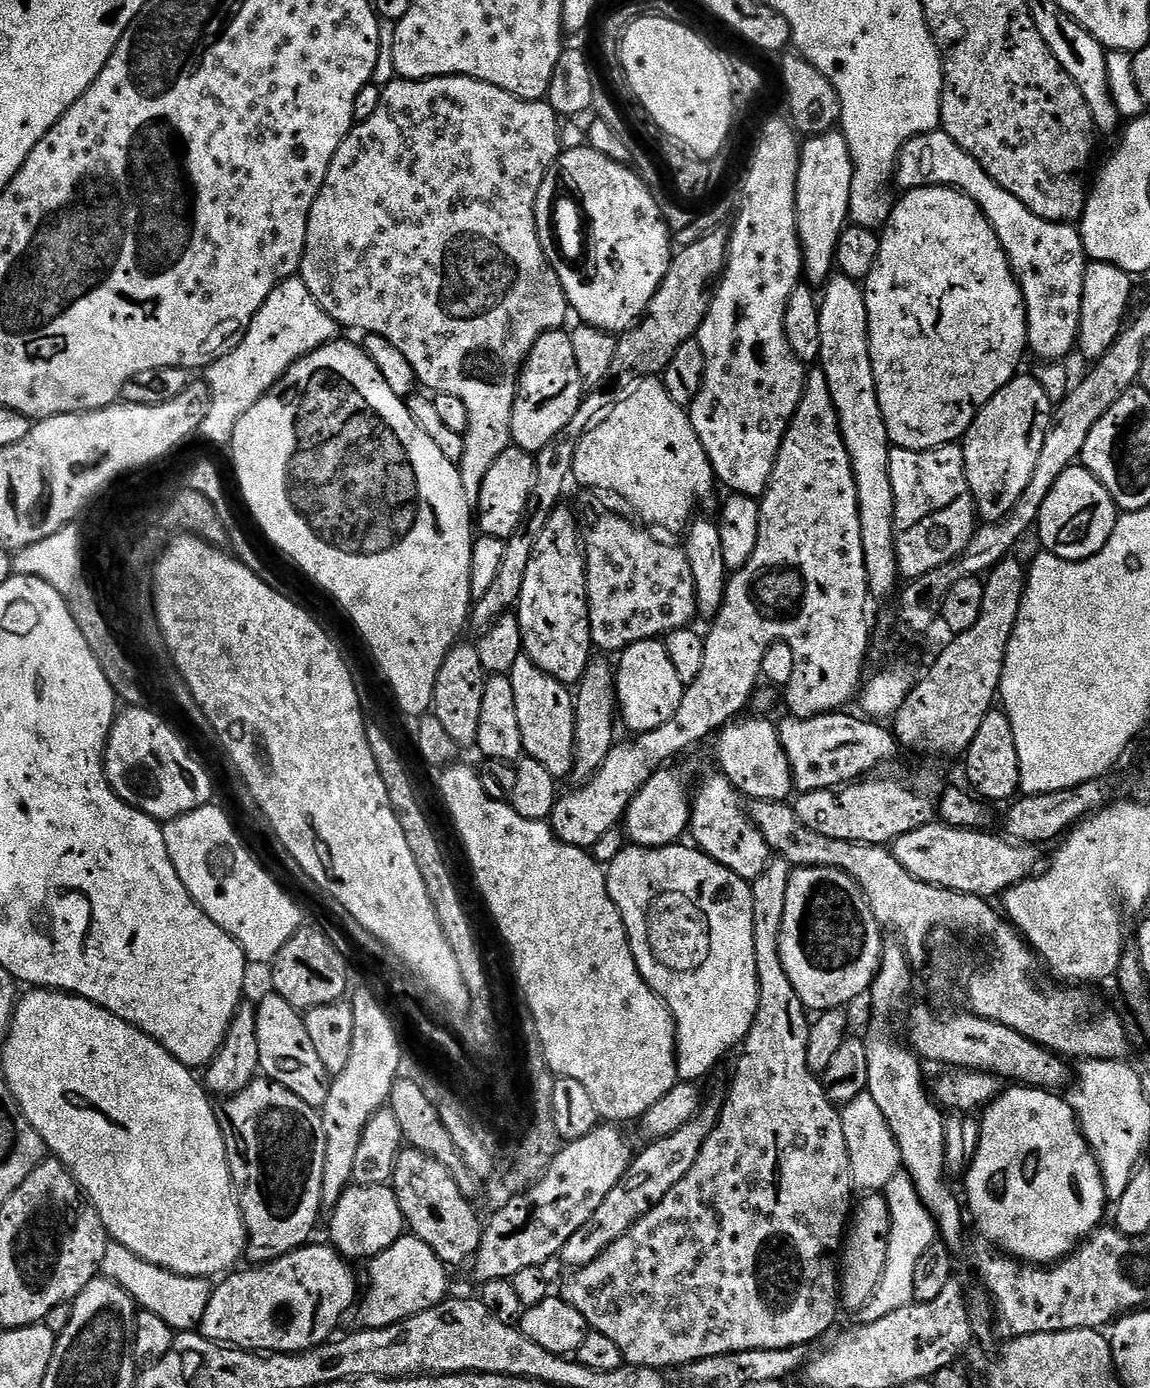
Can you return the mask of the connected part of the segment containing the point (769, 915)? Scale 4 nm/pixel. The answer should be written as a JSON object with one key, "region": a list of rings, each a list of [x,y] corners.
{"region":[[[773,858],[768,861],[767,866],[758,873],[756,879],[751,881],[752,897],[754,898],[754,962],[758,970],[758,1010],[754,1022],[748,1031],[748,1037],[744,1039],[740,1056],[740,1069],[736,1072],[736,1081],[732,1084],[732,1089],[728,1092],[728,1101],[723,1101],[720,1117],[714,1126],[714,1130],[710,1134],[710,1138],[706,1138],[706,1146],[702,1146],[702,1154],[698,1154],[698,1162],[694,1162],[694,1166],[690,1166],[690,1174],[686,1174],[686,1178],[682,1178],[682,1182],[678,1182],[678,1186],[674,1186],[674,1190],[670,1190],[670,1194],[666,1194],[666,1198],[662,1198],[662,1202],[658,1202],[658,1206],[654,1206],[654,1210],[650,1210],[650,1214],[646,1214],[642,1218],[638,1218],[638,1222],[634,1222],[634,1226],[630,1226],[630,1230],[626,1230],[626,1234],[622,1234],[622,1238],[618,1238],[618,1242],[614,1242],[605,1252],[598,1254],[598,1258],[594,1258],[594,1262],[590,1262],[586,1266],[569,1271],[568,1277],[564,1280],[564,1285],[558,1289],[560,1299],[565,1300],[570,1306],[574,1306],[574,1310],[578,1310],[578,1314],[582,1314],[582,1318],[586,1318],[589,1329],[598,1334],[606,1334],[606,1338],[610,1338],[610,1342],[614,1342],[614,1346],[618,1346],[618,1350],[622,1350],[625,1361],[634,1366],[646,1366],[647,1368],[659,1368],[661,1370],[679,1370],[685,1364],[693,1364],[699,1360],[706,1358],[714,1358],[722,1354],[730,1354],[731,1352],[741,1352],[742,1350],[782,1350],[783,1348],[793,1348],[794,1346],[802,1346],[803,1344],[811,1345],[812,1340],[816,1340],[819,1336],[824,1336],[832,1328],[832,1323],[836,1320],[836,1308],[840,1304],[840,1274],[838,1271],[838,1257],[842,1252],[844,1237],[848,1231],[848,1221],[852,1215],[854,1207],[854,1189],[852,1186],[852,1175],[850,1174],[850,1150],[846,1150],[846,1134],[842,1134],[842,1118],[840,1117],[840,1108],[833,1104],[828,1092],[824,1088],[821,1077],[810,1070],[810,1062],[806,1054],[806,1042],[808,1041],[808,1029],[810,1027],[810,1012],[805,1008],[802,998],[798,998],[798,990],[794,990],[794,986],[790,983],[790,977],[786,974],[786,966],[782,966],[782,954],[780,953],[780,939],[782,938],[782,917],[786,914],[786,890],[790,887],[790,878],[794,869],[790,862],[779,858]]]}

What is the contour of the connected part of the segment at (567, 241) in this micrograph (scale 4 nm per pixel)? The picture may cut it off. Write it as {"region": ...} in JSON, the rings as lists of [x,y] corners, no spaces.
{"region":[[[587,146],[572,148],[569,152],[567,149],[561,151],[559,158],[557,158],[551,170],[546,174],[546,178],[542,182],[542,190],[538,190],[538,198],[536,199],[536,229],[538,230],[538,238],[542,242],[542,250],[550,262],[550,266],[555,270],[562,282],[562,290],[568,299],[569,309],[575,315],[577,312],[580,315],[579,319],[583,323],[613,334],[627,332],[629,328],[635,325],[637,320],[643,317],[645,310],[648,309],[648,303],[654,298],[654,294],[662,282],[662,278],[666,278],[666,270],[672,264],[674,255],[674,236],[670,228],[668,232],[668,224],[664,221],[663,214],[660,213],[660,204],[648,193],[648,188],[644,185],[643,178],[634,169],[635,167],[627,164],[614,162],[610,158],[606,158],[606,154],[598,154],[598,150]]]}

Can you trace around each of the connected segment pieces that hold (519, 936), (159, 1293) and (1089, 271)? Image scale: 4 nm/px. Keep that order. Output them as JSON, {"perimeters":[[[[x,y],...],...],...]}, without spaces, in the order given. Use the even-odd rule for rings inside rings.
{"perimeters":[[[[457,762],[443,769],[440,780],[440,792],[444,795],[444,804],[456,823],[456,832],[468,851],[468,860],[472,863],[472,872],[476,875],[476,884],[484,895],[484,904],[496,923],[502,939],[508,943],[508,952],[512,955],[512,964],[516,967],[516,980],[520,983],[520,992],[528,1003],[527,1011],[537,1022],[538,1035],[541,1038],[542,1048],[545,1050],[546,1062],[554,1076],[559,1078],[574,1078],[574,1082],[582,1082],[590,1098],[594,1101],[594,1110],[598,1110],[601,1121],[611,1122],[613,1125],[623,1125],[623,1120],[639,1121],[658,1102],[658,1098],[665,1096],[674,1085],[678,1083],[676,1074],[676,1023],[666,1006],[666,1002],[652,987],[645,982],[638,966],[634,962],[634,954],[630,950],[630,942],[626,934],[626,926],[622,922],[622,914],[618,914],[618,906],[610,898],[608,878],[605,865],[595,860],[591,851],[575,848],[562,842],[559,836],[552,833],[551,823],[542,820],[522,818],[512,808],[511,803],[490,798],[486,790],[482,790],[480,773],[475,767],[467,768],[463,762]]],[[[115,1242],[109,1243],[100,1270],[103,1279],[113,1280],[115,1284],[122,1286],[122,1290],[130,1294],[137,1306],[150,1314],[158,1314],[158,1318],[162,1318],[162,1322],[166,1322],[166,1326],[177,1333],[199,1329],[202,1314],[206,1314],[206,1306],[210,1306],[213,1285],[205,1277],[183,1276],[162,1266],[154,1266],[138,1258],[138,1254],[126,1250],[126,1246]]],[[[1092,262],[1085,267],[1082,282],[1082,314],[1076,347],[1079,355],[1084,355],[1088,362],[1102,359],[1106,350],[1114,346],[1114,342],[1124,331],[1130,316],[1128,307],[1132,304],[1132,280],[1133,273],[1113,264]]]]}

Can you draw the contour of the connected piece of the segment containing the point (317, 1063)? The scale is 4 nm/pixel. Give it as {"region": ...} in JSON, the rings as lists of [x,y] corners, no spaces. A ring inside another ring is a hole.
{"region":[[[275,994],[267,995],[261,998],[260,1004],[255,1005],[260,1072],[267,1079],[286,1086],[290,1094],[298,1094],[298,1098],[302,1098],[306,1106],[319,1110],[326,1102],[330,1077],[310,1043],[310,1034],[306,1034],[303,1015],[300,1009],[290,1006],[286,998]]]}

